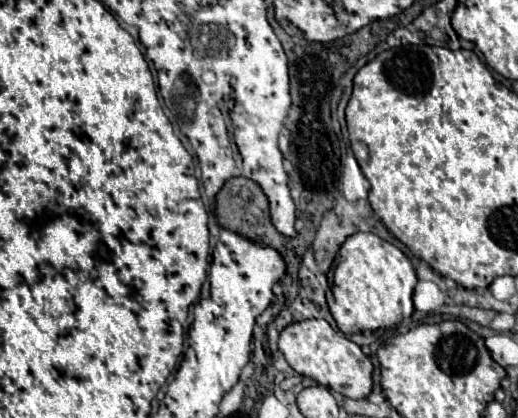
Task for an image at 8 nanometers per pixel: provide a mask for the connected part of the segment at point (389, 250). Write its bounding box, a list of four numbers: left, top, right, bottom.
[331,232,417,336]

